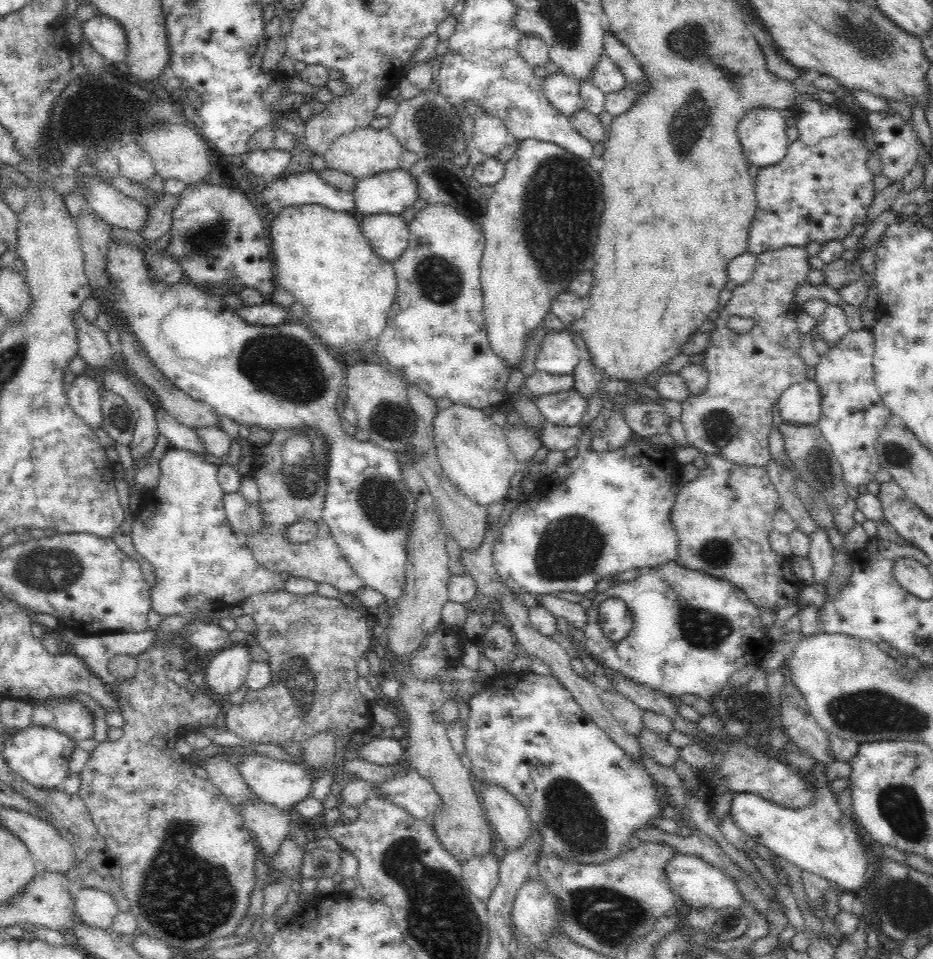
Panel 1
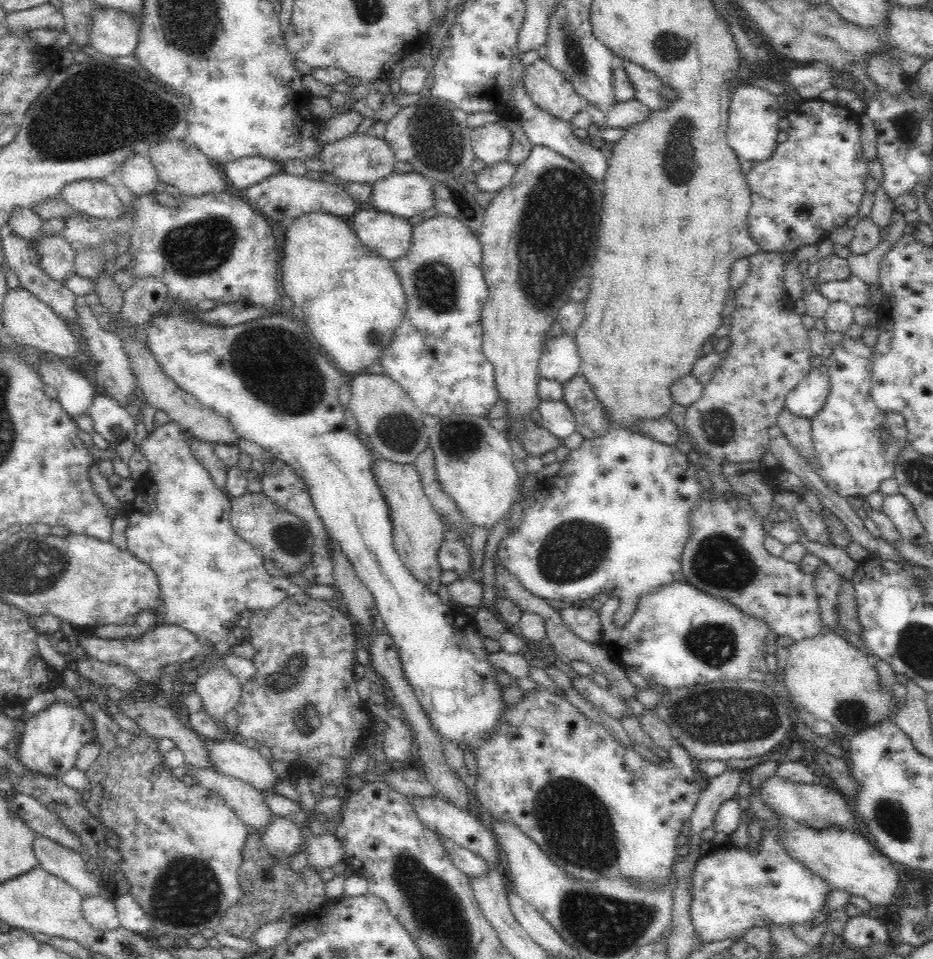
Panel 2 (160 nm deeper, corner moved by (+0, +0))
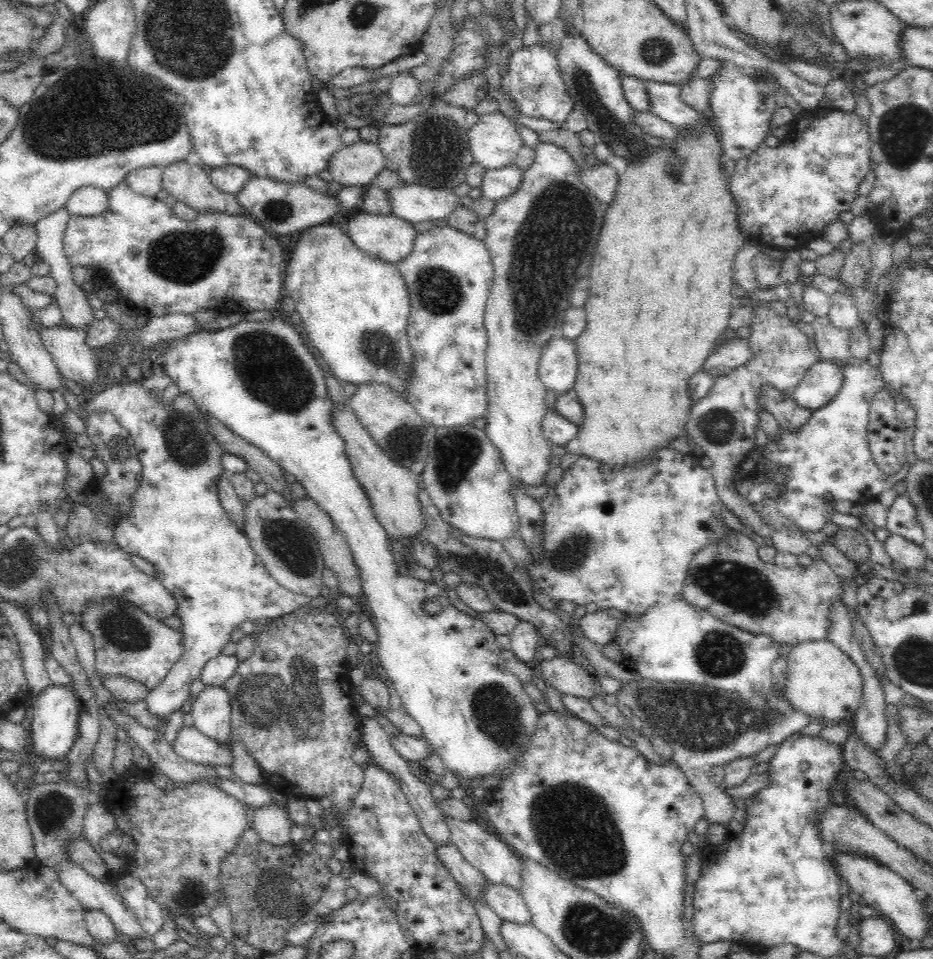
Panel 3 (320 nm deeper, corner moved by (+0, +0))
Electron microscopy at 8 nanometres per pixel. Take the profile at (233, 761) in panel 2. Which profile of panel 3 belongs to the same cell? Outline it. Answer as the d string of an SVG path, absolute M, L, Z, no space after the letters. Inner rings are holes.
M182 726L175 736L172 748L177 755L184 757L184 760L204 766L220 764L230 767L232 764L233 753L229 745L217 744L193 726Z

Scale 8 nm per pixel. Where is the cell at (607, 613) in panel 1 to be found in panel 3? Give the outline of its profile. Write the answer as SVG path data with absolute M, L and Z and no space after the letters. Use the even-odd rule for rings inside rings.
M670 447L658 449L655 454L656 456L652 460L644 461L644 464L640 464L636 468L622 468L622 470L619 468L611 470L606 468L604 464L598 464L598 462L589 460L584 456L575 458L572 468L568 472L564 472L556 487L549 488L546 498L539 500L540 506L544 509L545 543L541 563L539 565L533 563L528 570L528 577L531 578L529 582L536 584L544 594L547 594L548 597L552 596L557 601L564 600L579 606L594 603L598 609L616 609L634 616L646 613L648 608L652 608L656 604L667 604L674 600L683 599L683 585L694 555L708 545L720 544L722 540L726 540L730 534L730 528L722 518L724 507L719 500L715 480L709 470L700 466L698 455L684 455Z

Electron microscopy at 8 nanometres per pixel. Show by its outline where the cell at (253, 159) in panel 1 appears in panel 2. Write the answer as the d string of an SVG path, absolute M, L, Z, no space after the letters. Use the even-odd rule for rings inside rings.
M251 156L240 160L235 160L224 164L221 170L226 174L227 184L243 193L245 189L253 184L258 184L260 180L284 172L284 168L278 163L272 163L270 159L264 157Z

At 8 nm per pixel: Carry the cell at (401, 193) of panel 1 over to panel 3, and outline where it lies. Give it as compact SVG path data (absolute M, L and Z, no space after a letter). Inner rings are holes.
M412 183L400 184L387 191L393 214L415 225L430 221L445 223L462 204L454 191Z

